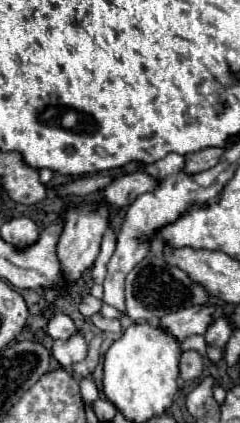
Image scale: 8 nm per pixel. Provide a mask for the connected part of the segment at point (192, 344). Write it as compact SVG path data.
M193 335L186 338L183 343L180 344L182 351L195 350L202 356L206 355L207 344L202 335Z

